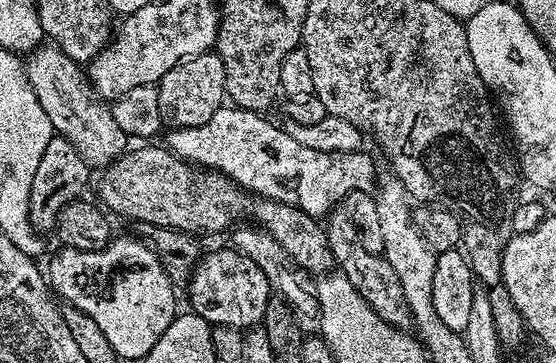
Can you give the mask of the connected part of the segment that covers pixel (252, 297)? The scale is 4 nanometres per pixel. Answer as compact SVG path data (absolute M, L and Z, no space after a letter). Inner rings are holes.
M226 247L214 253L206 252L197 262L187 286L188 308L198 313L210 326L235 327L242 331L260 326L271 298L267 275L238 249Z

